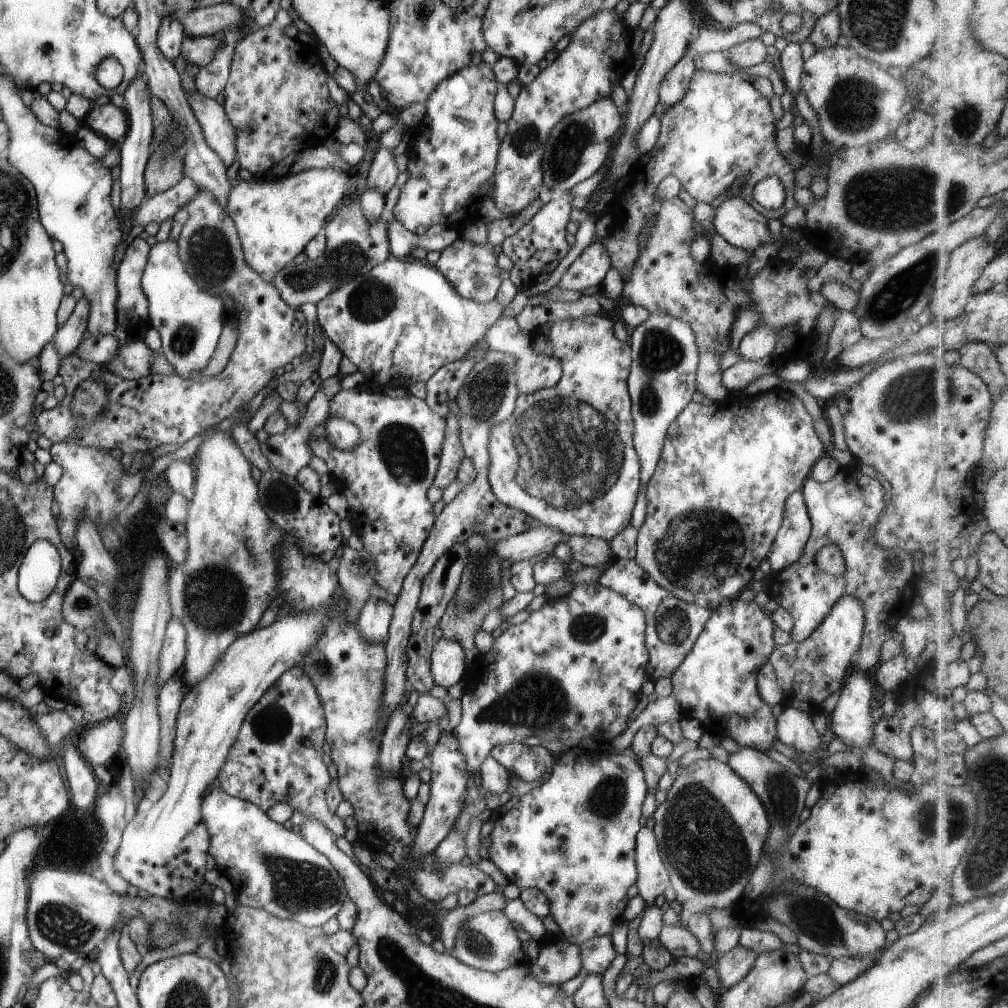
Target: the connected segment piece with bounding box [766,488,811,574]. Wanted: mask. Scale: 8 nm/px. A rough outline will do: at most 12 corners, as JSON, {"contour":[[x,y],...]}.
{"contour":[[802,489],[785,501],[766,558],[773,574],[800,558],[811,518]]}

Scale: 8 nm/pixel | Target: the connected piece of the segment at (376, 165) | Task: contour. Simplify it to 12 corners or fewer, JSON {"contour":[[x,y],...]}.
{"contour":[[380,148],[372,161],[367,187],[386,194],[400,170],[395,156]]}

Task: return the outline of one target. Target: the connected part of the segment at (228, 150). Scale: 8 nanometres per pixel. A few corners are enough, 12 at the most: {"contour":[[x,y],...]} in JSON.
{"contour":[[198,90],[185,94],[208,148],[229,167],[235,128],[226,109]]}

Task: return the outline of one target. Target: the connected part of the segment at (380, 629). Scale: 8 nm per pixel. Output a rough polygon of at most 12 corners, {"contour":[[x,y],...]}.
{"contour":[[371,596],[356,620],[365,641],[384,643],[393,606]]}

